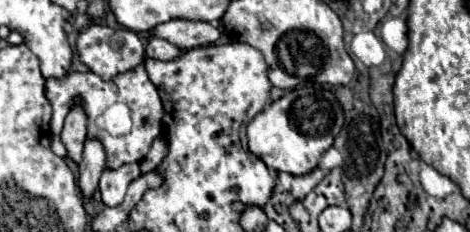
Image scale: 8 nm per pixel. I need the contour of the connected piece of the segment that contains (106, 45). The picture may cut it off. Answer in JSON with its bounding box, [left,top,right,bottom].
[77,25,145,81]

